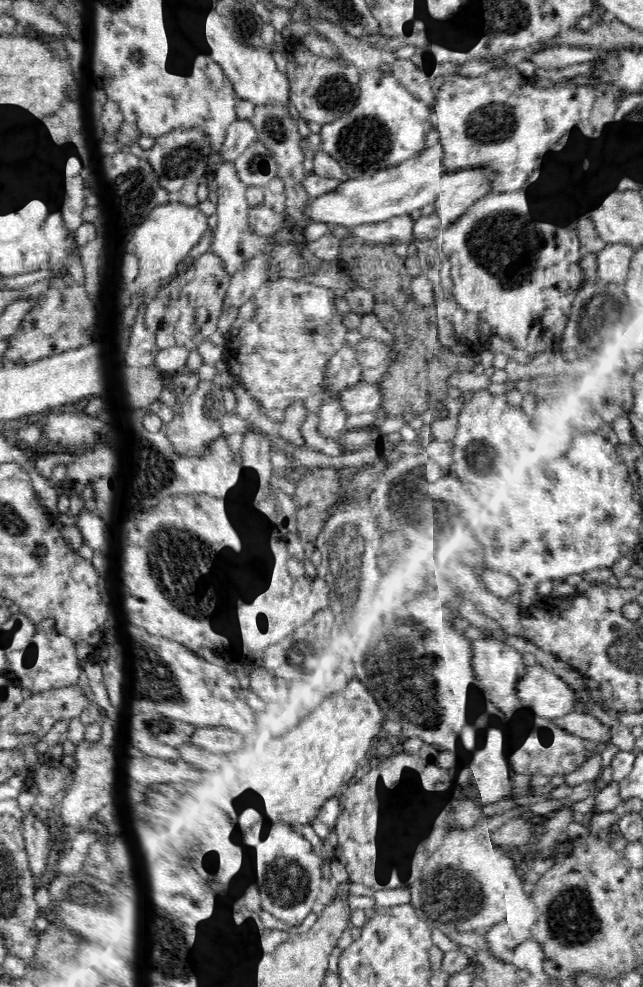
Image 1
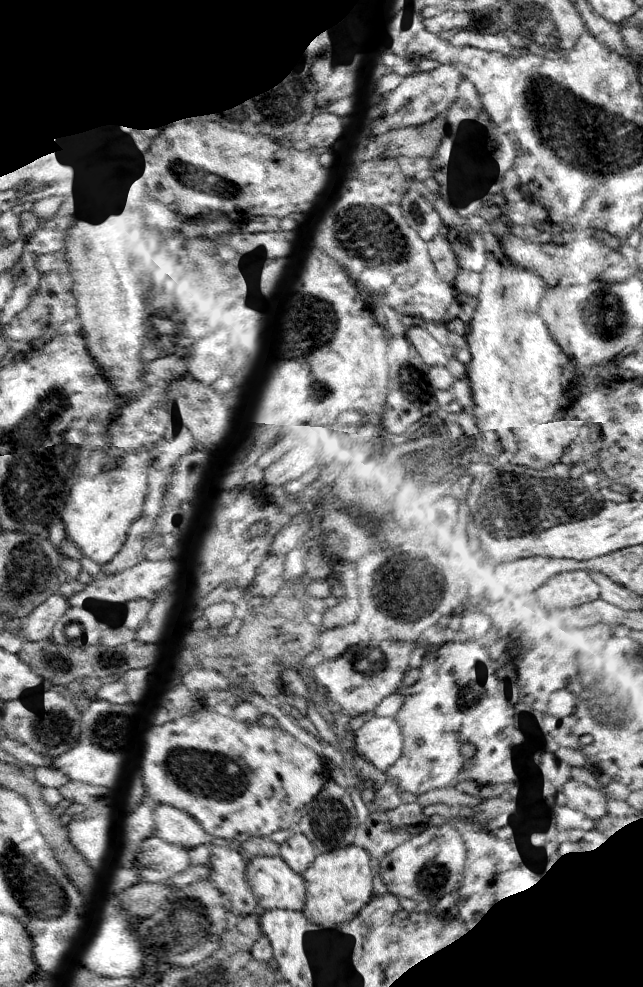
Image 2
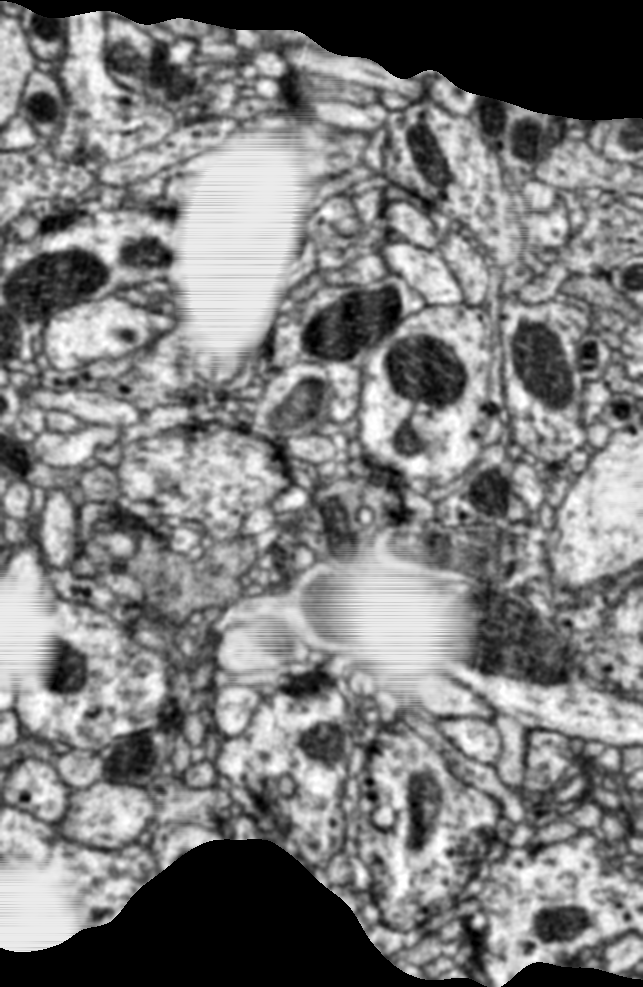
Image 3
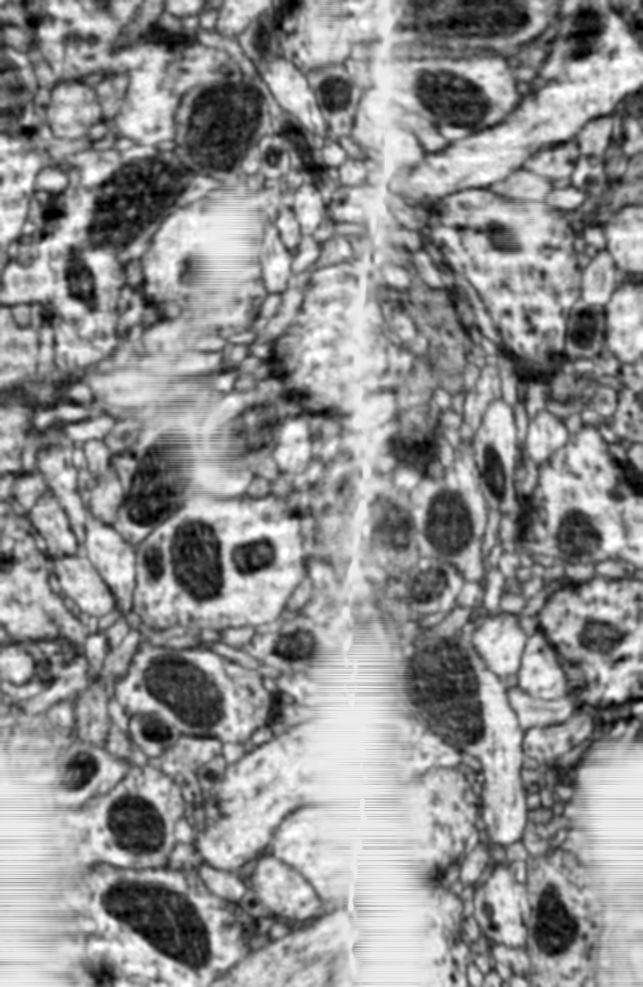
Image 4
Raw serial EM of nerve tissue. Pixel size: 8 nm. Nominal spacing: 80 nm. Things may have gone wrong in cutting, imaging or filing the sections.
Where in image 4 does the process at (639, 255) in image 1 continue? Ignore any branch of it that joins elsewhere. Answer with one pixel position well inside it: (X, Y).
(635, 318)

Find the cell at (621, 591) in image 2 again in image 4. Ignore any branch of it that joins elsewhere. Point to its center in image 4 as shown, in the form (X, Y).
(530, 713)

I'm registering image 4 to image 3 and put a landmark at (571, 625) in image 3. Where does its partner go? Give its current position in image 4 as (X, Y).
(428, 745)

